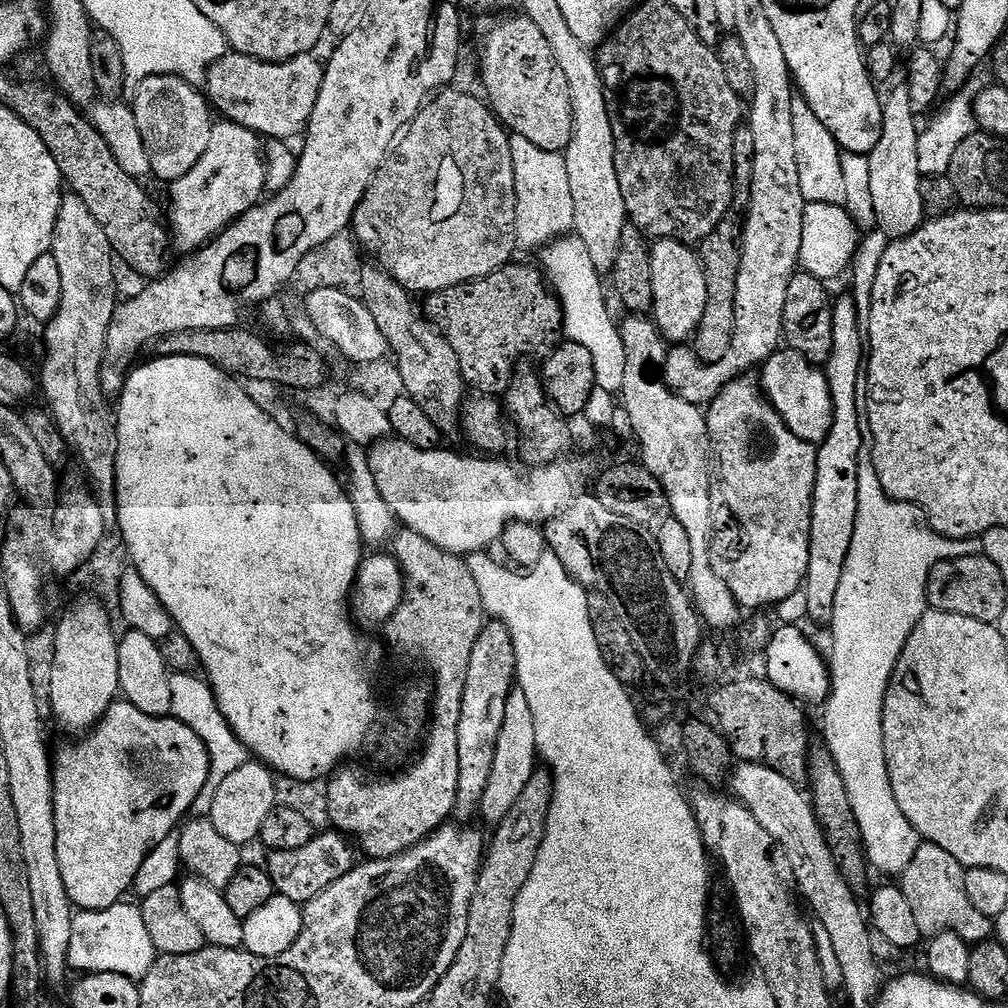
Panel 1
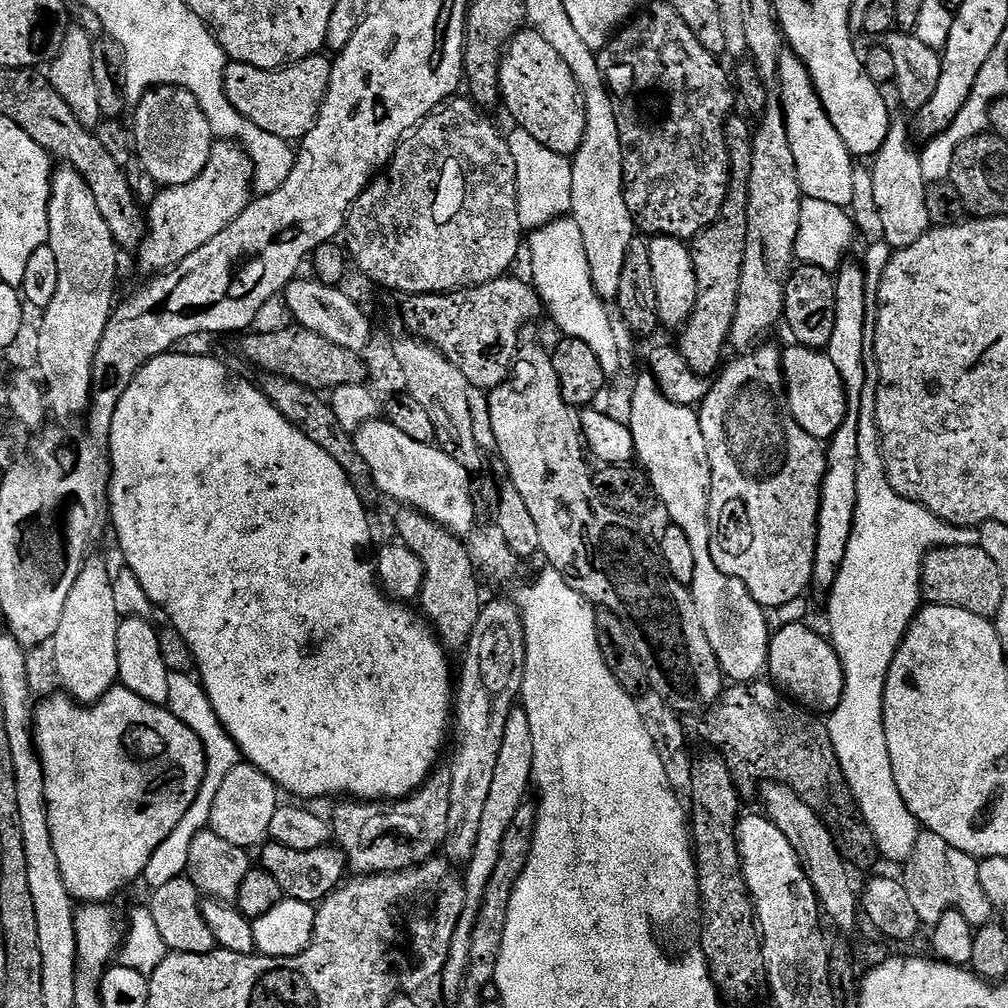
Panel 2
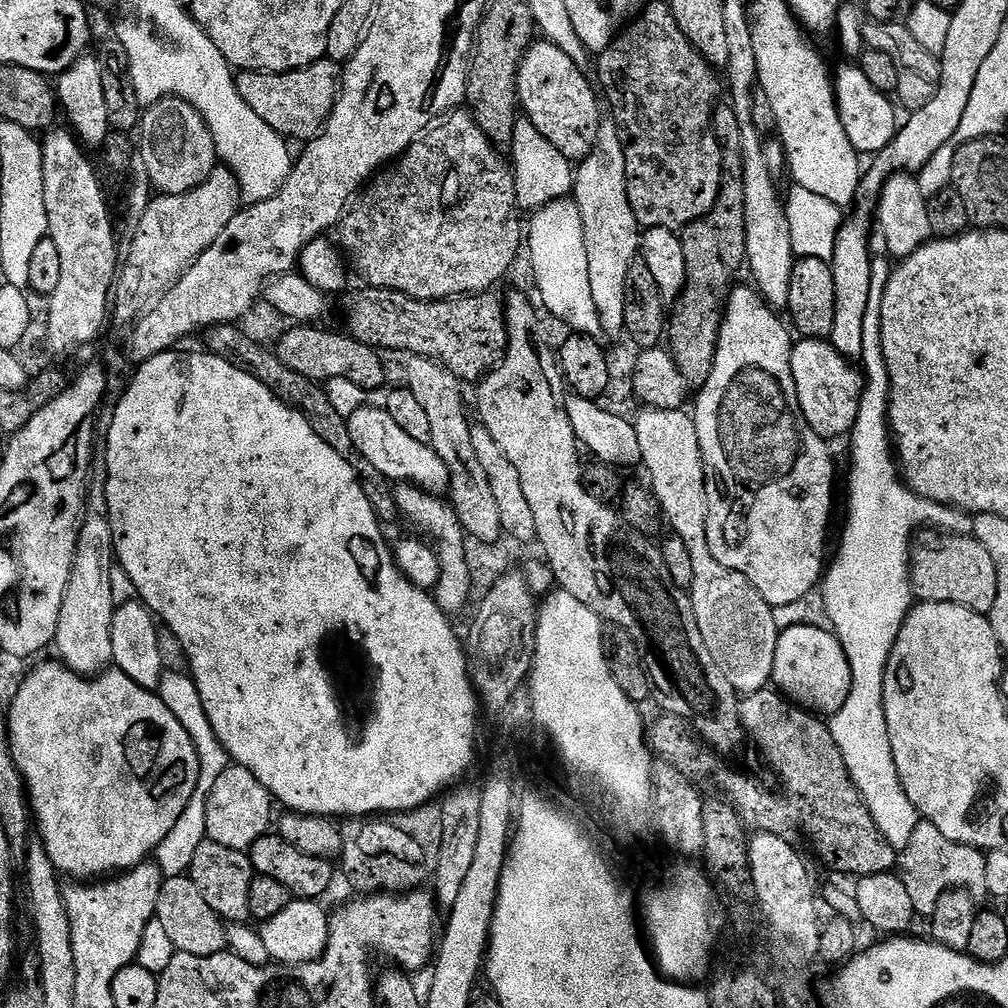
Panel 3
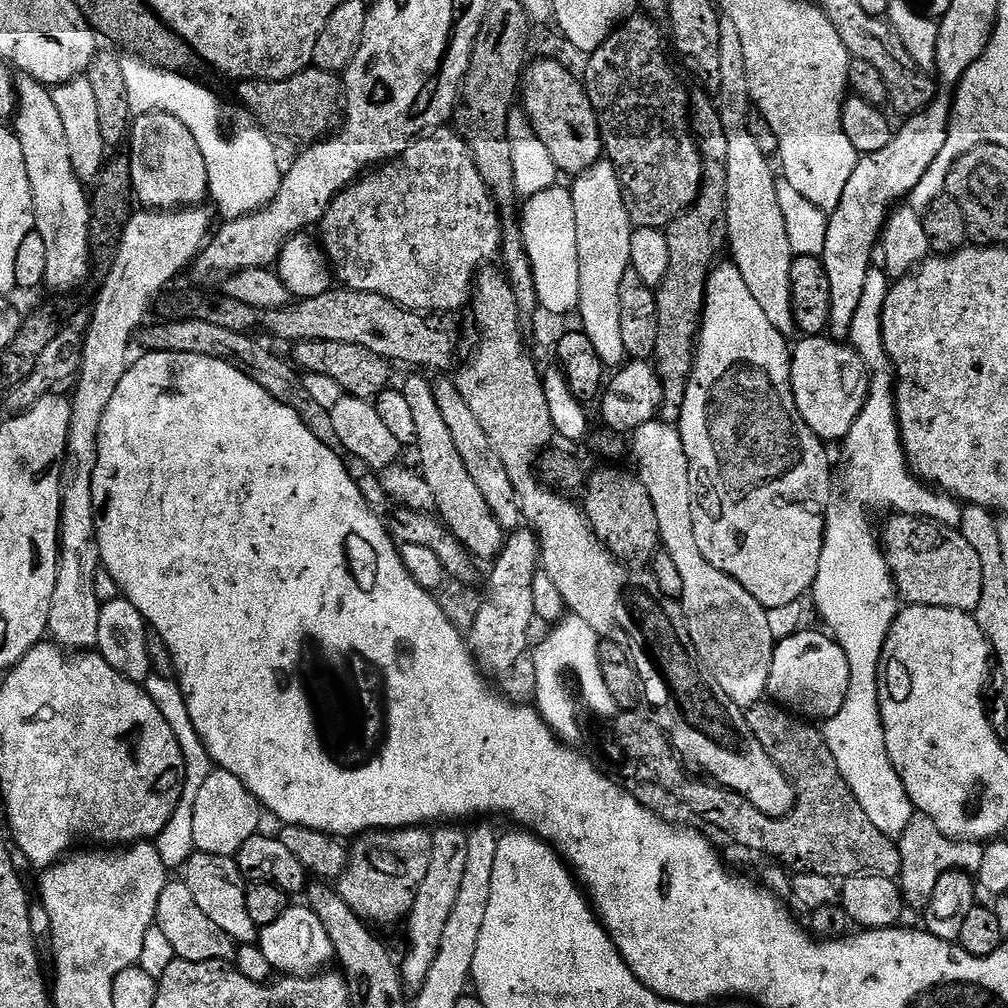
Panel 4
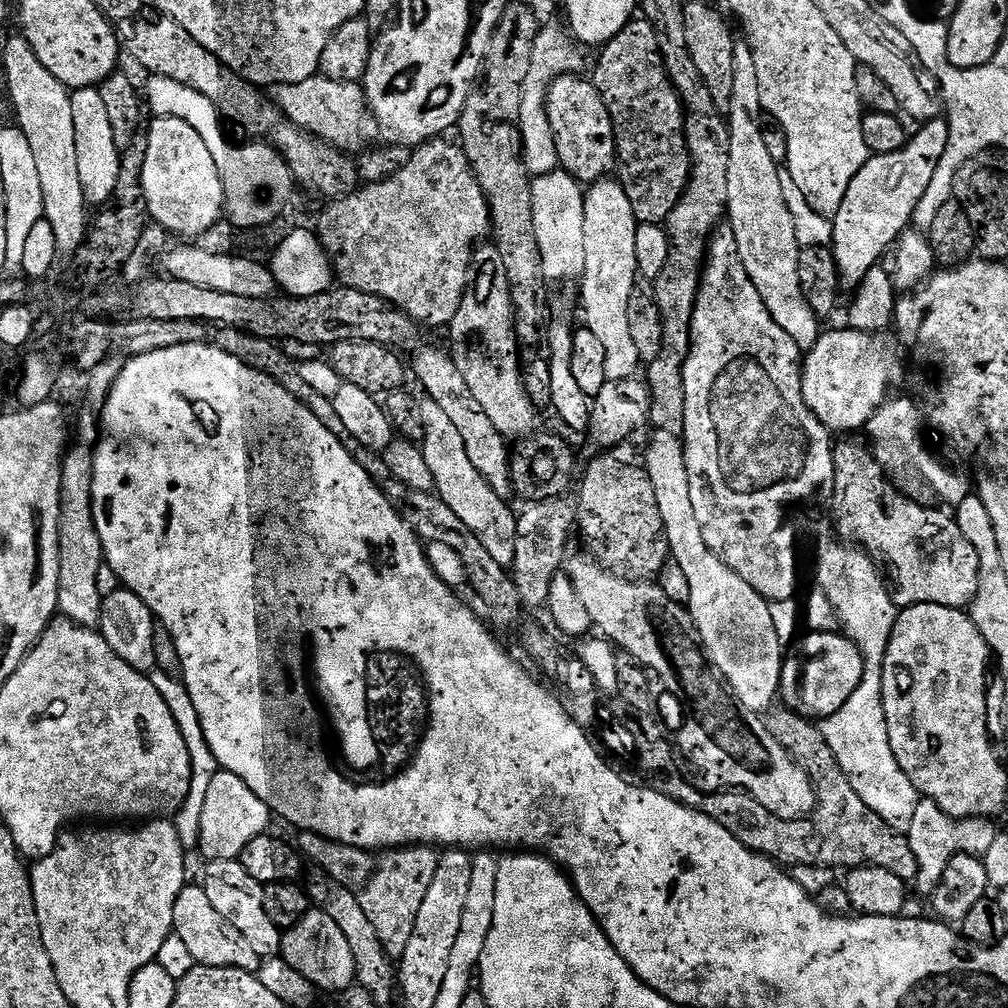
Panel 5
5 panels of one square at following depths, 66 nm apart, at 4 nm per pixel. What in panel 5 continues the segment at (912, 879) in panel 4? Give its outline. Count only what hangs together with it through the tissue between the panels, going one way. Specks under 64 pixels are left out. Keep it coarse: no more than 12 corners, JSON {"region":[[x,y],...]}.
{"region":[[921,797],[906,835],[914,887],[930,896],[948,862],[982,858],[998,839],[989,817],[956,819]]}

